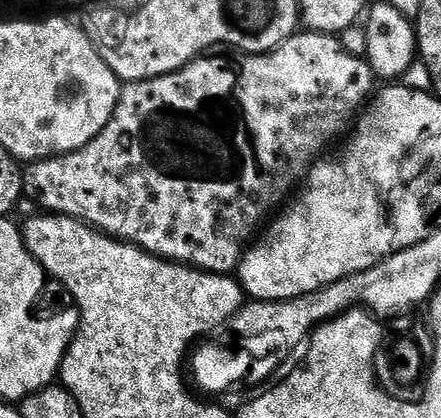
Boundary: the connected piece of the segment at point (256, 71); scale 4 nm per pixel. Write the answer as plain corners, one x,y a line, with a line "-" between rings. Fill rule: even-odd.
303,29
291,35
279,47
266,51
264,55
235,53
232,54
235,56
230,59
227,55
219,55
223,53
211,53
187,63
180,71
175,71
172,75
162,75
160,79
146,79
140,83
126,84
119,95
115,112
103,127
103,131
93,137
83,148
32,162
26,168
28,171
24,170
21,175
22,194
26,198
28,195
44,212
77,219
89,227
94,227
96,231
111,236
112,239
118,239
121,243
132,243
135,247
140,247
142,251
156,255
159,259
185,267
194,267
197,271
234,272
238,268
240,259
243,258
249,240
256,234
255,226
258,225
259,219
266,217
267,207
278,208
300,186
301,180
311,170
316,160
326,152
323,150
343,130
346,132
356,122
361,108
372,94
373,72
366,58
359,56
358,59
357,56
350,55
335,39
338,38
331,33
-
242,199
255,199
256,216
246,215
245,212
235,208

